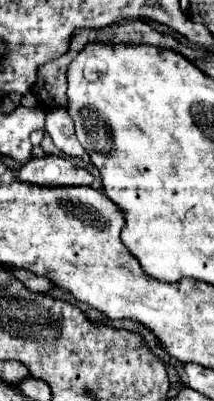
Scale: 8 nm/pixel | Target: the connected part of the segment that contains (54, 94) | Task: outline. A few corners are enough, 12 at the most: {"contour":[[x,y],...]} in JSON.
{"contour":[[68,51],[38,69],[34,93],[50,93],[46,107],[66,107]]}

